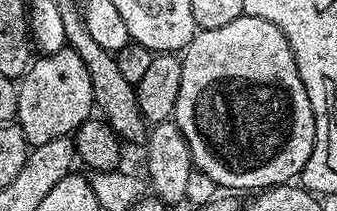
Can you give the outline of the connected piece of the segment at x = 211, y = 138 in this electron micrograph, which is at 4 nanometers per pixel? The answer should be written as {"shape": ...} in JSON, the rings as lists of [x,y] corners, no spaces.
{"shape":[[[242,16],[240,19],[232,19],[224,27],[212,27],[211,29],[198,29],[195,32],[192,43],[181,54],[182,74],[180,75],[180,96],[176,98],[176,111],[172,120],[178,124],[184,139],[188,143],[190,157],[194,160],[194,168],[204,171],[204,175],[216,179],[216,183],[223,190],[250,189],[249,191],[261,191],[271,189],[274,185],[285,185],[301,178],[302,168],[308,163],[308,155],[312,155],[312,147],[316,143],[316,119],[312,115],[312,103],[308,99],[308,91],[300,79],[300,71],[296,67],[296,59],[288,39],[268,19],[259,17]]]}

